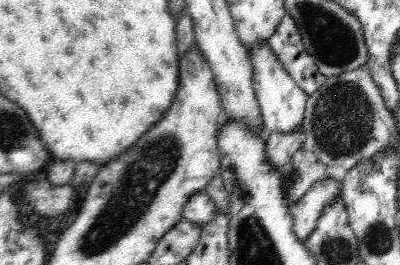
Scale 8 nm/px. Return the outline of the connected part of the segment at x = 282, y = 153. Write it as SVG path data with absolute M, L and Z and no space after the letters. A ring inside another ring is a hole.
M304 123L287 132L272 132L267 137L267 157L271 159L274 168L281 170L291 155L305 144Z

